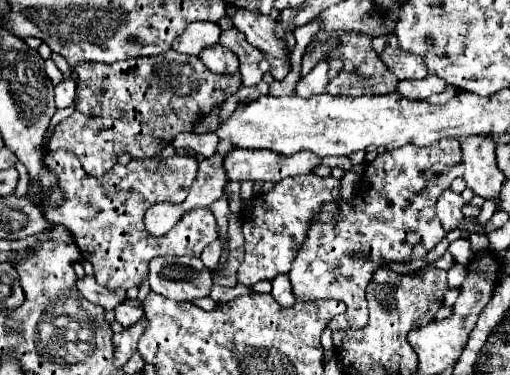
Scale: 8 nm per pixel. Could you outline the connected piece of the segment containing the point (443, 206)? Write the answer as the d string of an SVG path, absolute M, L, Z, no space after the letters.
M446 190L440 198L438 198L438 218L442 223L442 226L446 230L452 230L456 228L458 224L462 224L464 220L464 214L462 214L462 206L466 202L462 200L460 194L452 192L452 190Z

